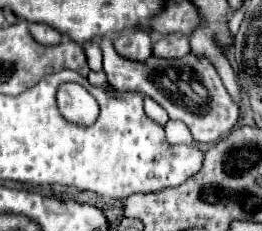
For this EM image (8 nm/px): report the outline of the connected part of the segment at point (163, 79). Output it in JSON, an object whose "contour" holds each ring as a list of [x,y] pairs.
{"contour":[[[101,39],[99,45],[103,51],[103,71],[109,83],[119,91],[139,91],[149,95],[169,113],[171,119],[183,121],[189,127],[195,141],[215,143],[235,127],[235,121],[239,117],[239,107],[227,93],[221,77],[217,75],[209,59],[189,53],[179,59],[149,57],[147,61],[139,63],[117,55],[109,39]]]}

